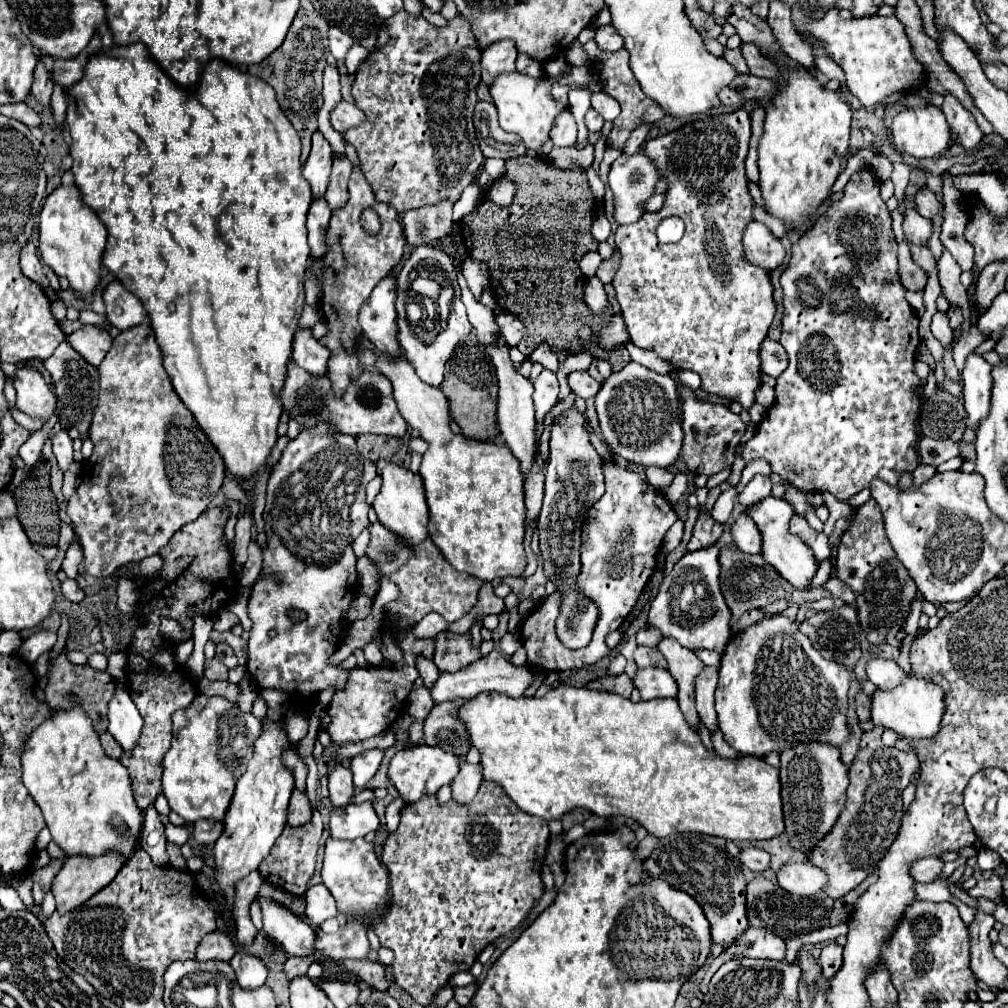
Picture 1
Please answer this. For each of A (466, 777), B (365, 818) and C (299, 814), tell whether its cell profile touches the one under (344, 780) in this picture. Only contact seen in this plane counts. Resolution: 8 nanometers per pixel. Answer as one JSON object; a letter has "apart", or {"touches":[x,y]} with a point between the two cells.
{"A":"apart","B":{"touches":[343,805]},"C":"apart"}

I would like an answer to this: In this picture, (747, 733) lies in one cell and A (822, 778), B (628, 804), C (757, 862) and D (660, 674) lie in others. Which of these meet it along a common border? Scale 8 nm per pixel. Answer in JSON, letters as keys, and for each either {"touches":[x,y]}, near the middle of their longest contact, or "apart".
{"A":{"touches":[811,741]},"B":{"touches":[751,756]},"C":"apart","D":"apart"}

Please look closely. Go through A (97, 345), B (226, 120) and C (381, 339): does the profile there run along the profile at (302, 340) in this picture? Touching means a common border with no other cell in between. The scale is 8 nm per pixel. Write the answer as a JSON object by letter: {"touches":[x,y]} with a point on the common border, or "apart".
{"A":"apart","B":{"touches":[292,344]},"C":"apart"}

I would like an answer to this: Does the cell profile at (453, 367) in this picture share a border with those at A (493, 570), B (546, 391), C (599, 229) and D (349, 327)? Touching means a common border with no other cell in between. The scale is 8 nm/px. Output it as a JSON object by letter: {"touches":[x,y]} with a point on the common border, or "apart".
{"A":{"touches":[447,403]},"B":"apart","C":"apart","D":"apart"}

